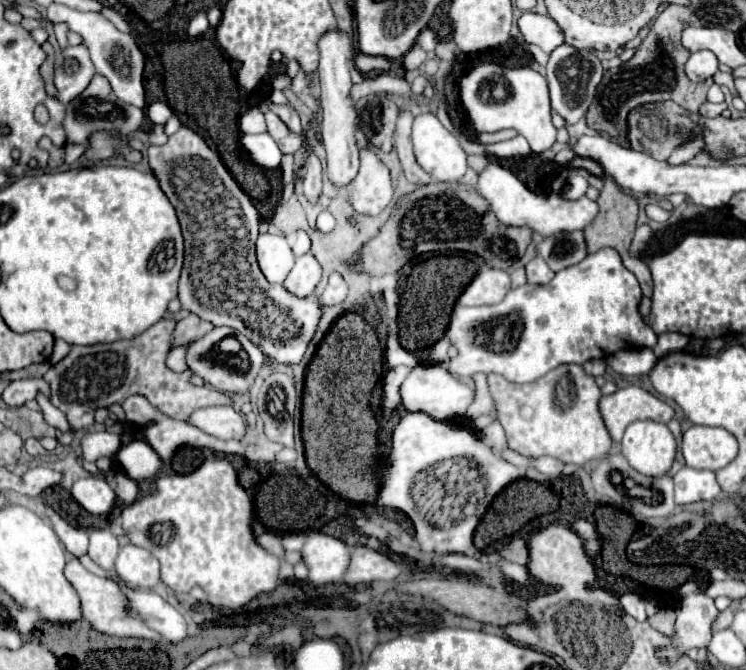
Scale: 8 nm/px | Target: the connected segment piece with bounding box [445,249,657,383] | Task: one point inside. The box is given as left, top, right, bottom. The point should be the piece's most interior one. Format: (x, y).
(589, 311)

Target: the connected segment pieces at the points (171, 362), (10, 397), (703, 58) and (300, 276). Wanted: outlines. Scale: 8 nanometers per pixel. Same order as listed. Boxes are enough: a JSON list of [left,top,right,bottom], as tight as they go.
[[167,345,189,371],[1,379,49,407],[685,51,717,81],[283,255,321,297]]

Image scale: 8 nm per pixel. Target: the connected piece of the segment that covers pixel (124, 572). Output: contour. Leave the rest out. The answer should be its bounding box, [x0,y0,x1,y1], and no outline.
[115,543,161,589]

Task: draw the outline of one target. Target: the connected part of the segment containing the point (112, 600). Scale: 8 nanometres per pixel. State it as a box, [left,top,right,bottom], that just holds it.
[65,559,163,641]

